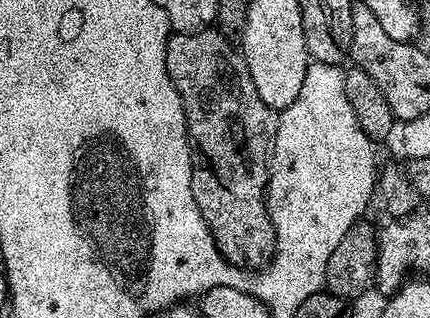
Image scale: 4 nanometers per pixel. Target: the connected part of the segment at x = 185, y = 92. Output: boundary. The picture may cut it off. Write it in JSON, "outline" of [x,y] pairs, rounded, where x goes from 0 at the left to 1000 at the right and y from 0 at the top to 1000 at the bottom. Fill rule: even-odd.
{"outline":[[[486,85],[465,94],[460,104],[412,104],[402,101],[386,135],[386,223],[405,261],[405,274],[416,286],[419,308],[428,327],[428,358],[433,384],[444,384],[447,440],[453,443],[456,462],[456,550],[447,560],[447,597],[451,626],[460,638],[460,664],[470,664],[470,689],[488,714],[493,745],[502,755],[502,774],[512,783],[512,799],[526,811],[530,830],[547,833],[551,846],[570,852],[595,852],[607,840],[626,830],[635,796],[642,792],[642,717],[623,673],[623,538],[628,528],[628,472],[635,443],[642,440],[642,387],[647,377],[644,346],[630,343],[609,318],[600,299],[600,277],[591,267],[591,252],[581,236],[581,211],[567,189],[565,164],[542,138],[533,119],[512,107],[509,91]]]}

